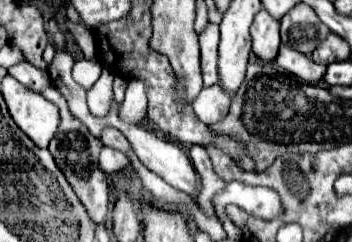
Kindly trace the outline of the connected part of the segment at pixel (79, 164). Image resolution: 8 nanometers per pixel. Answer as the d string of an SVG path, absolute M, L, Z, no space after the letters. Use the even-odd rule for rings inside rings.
M54 84L46 86L42 96L58 106L60 118L62 118L60 128L54 134L54 138L50 140L48 150L54 156L56 166L62 170L62 174L68 180L68 184L76 192L76 196L82 202L84 210L88 212L90 220L98 226L98 224L104 222L106 210L108 210L108 182L106 182L106 174L100 170L100 164L98 164L98 154L100 154L104 144L96 136L86 132L86 126L80 124L80 120L74 120L74 116L70 116L70 110L66 108L66 100L62 100L62 96L58 96L58 90L54 88Z

